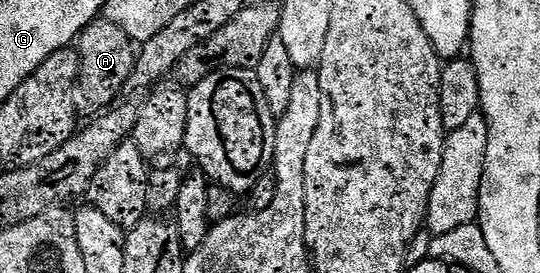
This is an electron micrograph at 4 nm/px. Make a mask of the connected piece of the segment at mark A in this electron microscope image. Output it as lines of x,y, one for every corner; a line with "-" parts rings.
100,16
79,33
77,53
79,79
75,82
76,111
99,109
102,111
110,107
120,97
118,94
124,93
129,76
133,72
137,53
136,43
132,42
129,36
125,36
125,32
117,28
117,24
113,24
105,16

